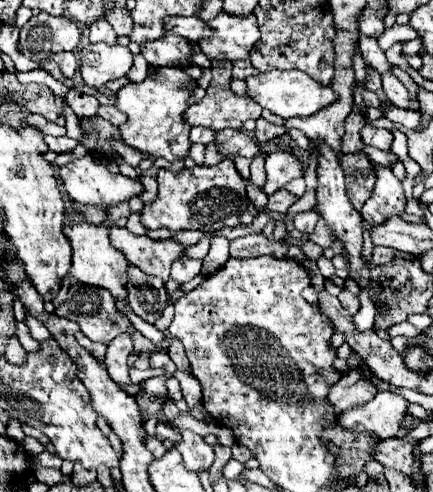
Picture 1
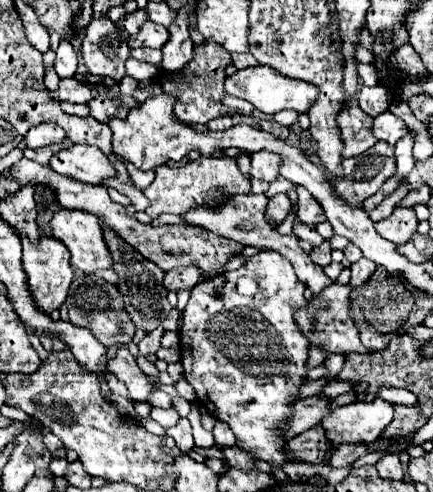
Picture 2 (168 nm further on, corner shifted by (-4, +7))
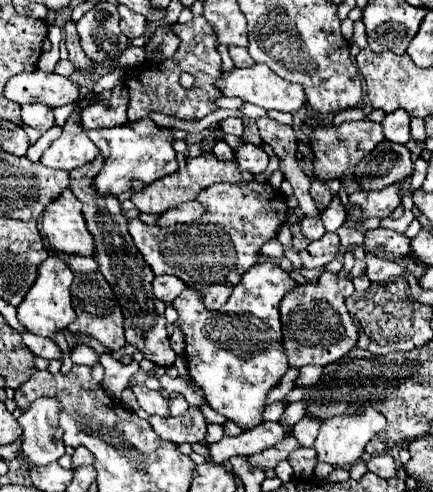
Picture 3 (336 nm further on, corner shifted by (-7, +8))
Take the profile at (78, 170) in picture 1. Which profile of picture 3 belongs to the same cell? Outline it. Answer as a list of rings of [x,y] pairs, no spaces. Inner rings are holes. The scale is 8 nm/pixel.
[[[61,134],[43,152],[41,164],[47,168],[73,170],[91,162],[99,154],[99,148],[89,140],[87,134]]]

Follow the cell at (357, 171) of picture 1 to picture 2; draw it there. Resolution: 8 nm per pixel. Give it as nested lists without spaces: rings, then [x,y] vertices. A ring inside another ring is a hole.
[[[378,141],[368,153],[362,153],[360,157],[344,159],[344,173],[342,179],[332,181],[332,187],[352,209],[360,209],[362,201],[374,195],[382,183],[396,173],[394,165],[394,147]]]

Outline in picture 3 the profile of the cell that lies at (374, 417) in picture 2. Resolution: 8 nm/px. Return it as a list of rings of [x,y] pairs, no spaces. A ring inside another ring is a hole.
[[[367,408],[363,414],[345,414],[345,416],[329,418],[321,424],[319,436],[313,444],[313,448],[317,452],[317,460],[327,462],[333,468],[349,468],[361,458],[365,444],[383,428],[385,428],[385,418],[383,418],[383,414],[375,412],[373,408]]]

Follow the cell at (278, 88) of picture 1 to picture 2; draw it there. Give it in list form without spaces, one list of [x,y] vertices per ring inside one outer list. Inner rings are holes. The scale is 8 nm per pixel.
[[[256,65],[256,67],[246,67],[236,71],[226,79],[226,93],[250,101],[258,111],[264,113],[278,113],[282,109],[294,109],[298,113],[306,113],[312,107],[312,101],[318,97],[318,89],[314,85],[308,85],[306,81],[296,81],[284,75],[278,75],[272,67],[266,65]]]

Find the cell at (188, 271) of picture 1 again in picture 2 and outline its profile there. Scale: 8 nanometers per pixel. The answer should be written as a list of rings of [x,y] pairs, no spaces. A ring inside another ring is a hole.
[[[176,267],[176,269],[170,269],[164,277],[164,287],[166,289],[190,289],[194,287],[198,281],[200,281],[202,273],[200,269],[196,267]]]

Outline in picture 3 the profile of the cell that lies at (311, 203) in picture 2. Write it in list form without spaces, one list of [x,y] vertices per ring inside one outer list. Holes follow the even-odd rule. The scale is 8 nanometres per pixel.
[[[313,180],[311,182],[311,196],[317,204],[321,206],[329,206],[331,204],[331,192],[329,192],[329,186],[325,182],[319,182],[319,180]]]

